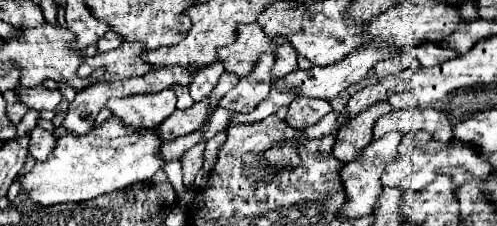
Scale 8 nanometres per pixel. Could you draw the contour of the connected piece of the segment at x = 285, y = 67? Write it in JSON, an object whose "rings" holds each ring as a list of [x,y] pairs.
{"rings":[[[278,37],[278,53],[276,53],[276,65],[272,69],[272,77],[284,77],[292,73],[298,67],[298,53],[292,47],[292,43],[286,37]]]}

